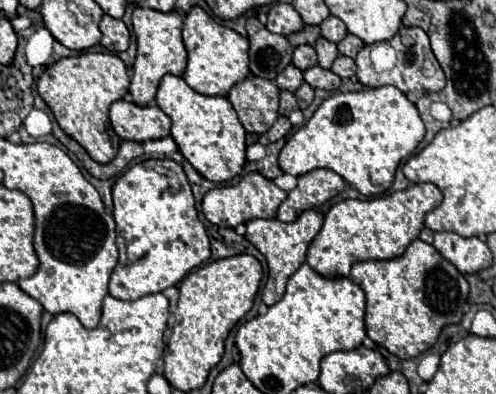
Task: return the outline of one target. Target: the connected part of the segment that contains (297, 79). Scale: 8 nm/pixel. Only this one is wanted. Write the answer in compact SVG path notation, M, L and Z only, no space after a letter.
M288 65L278 77L276 77L276 83L278 83L278 89L286 89L286 91L296 91L302 83L304 83L304 73L294 67L294 65Z

